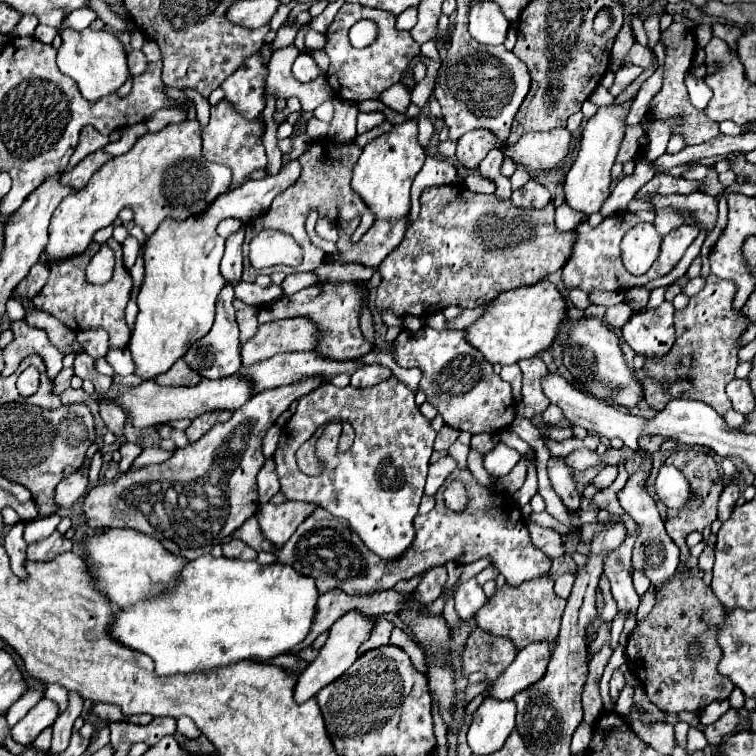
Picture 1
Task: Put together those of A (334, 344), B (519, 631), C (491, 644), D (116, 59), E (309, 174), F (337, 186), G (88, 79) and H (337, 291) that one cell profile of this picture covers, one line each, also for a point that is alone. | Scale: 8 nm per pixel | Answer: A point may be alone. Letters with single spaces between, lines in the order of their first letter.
A H
B
C
D G
E F

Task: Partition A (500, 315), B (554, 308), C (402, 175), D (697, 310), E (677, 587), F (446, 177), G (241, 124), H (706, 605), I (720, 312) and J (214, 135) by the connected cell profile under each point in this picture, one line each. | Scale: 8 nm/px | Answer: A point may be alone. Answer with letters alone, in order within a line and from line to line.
A B
C
D I
E H
F
G J

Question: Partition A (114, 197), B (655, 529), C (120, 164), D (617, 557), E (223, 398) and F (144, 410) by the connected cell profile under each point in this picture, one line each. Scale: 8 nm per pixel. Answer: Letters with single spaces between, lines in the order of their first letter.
A C
B
D
E F

